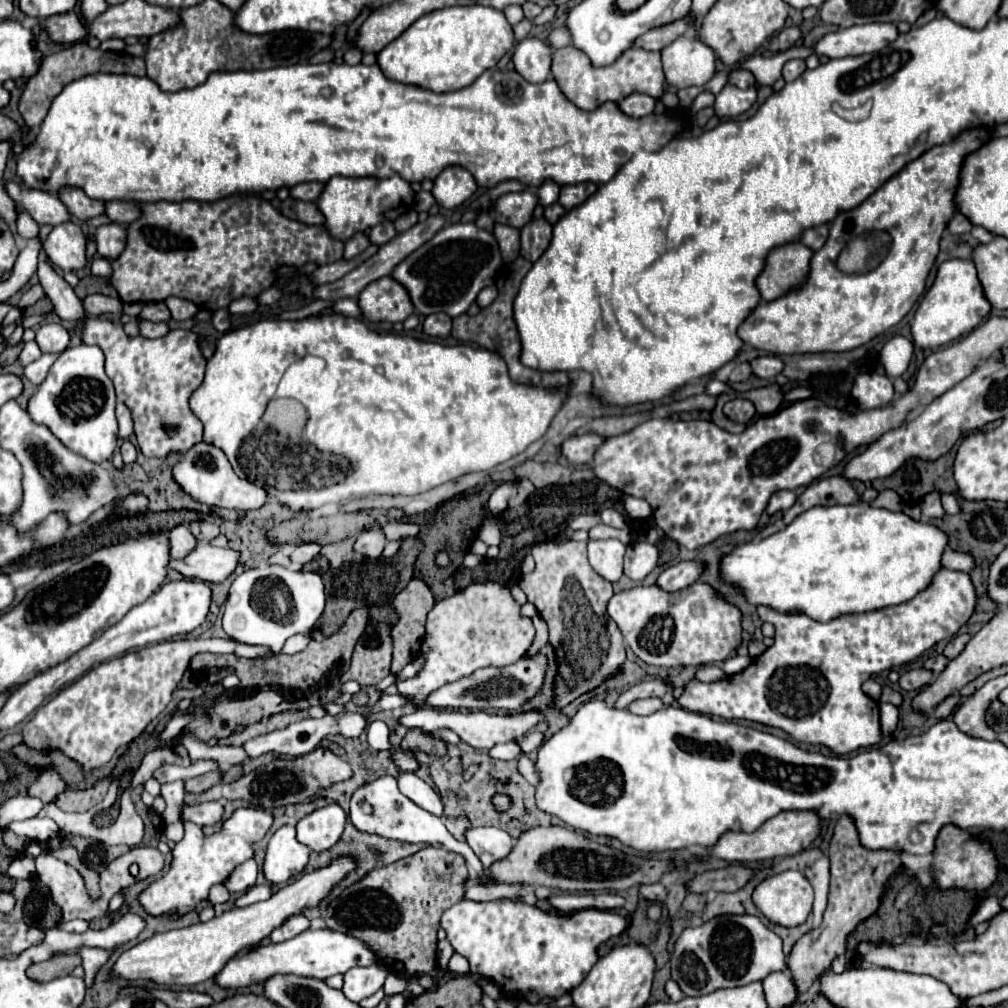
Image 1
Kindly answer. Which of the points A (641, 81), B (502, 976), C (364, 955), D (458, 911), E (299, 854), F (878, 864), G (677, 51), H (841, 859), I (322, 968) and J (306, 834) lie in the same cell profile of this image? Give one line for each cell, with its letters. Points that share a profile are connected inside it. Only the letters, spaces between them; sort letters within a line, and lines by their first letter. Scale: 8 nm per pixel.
A
B D
C I
E
F H
G
J

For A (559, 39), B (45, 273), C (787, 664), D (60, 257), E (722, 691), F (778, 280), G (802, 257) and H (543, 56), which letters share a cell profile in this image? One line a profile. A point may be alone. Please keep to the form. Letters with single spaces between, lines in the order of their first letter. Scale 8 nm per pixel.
A
B
C E
D
F G
H

